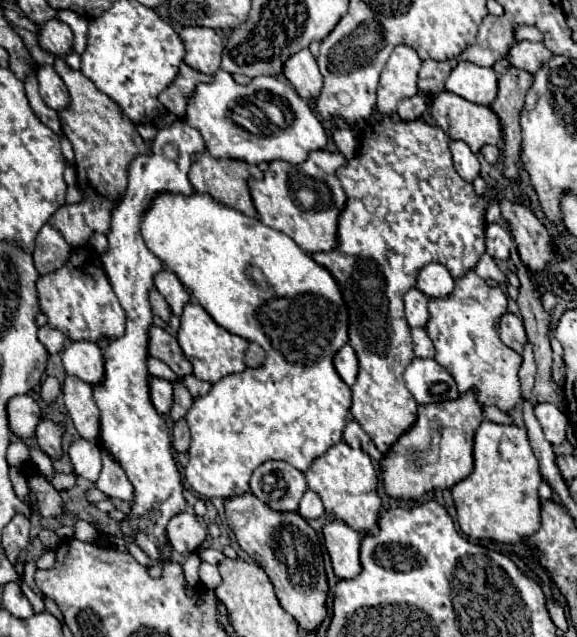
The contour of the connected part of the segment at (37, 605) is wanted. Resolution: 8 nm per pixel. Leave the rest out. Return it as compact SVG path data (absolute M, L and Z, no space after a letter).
M23 579L20 587L21 587L21 590L24 592L24 595L28 598L28 600L32 604L35 613L40 613L45 611L45 606L42 599L39 596L37 596L31 590L31 588L27 586L27 584L25 584L25 581Z

